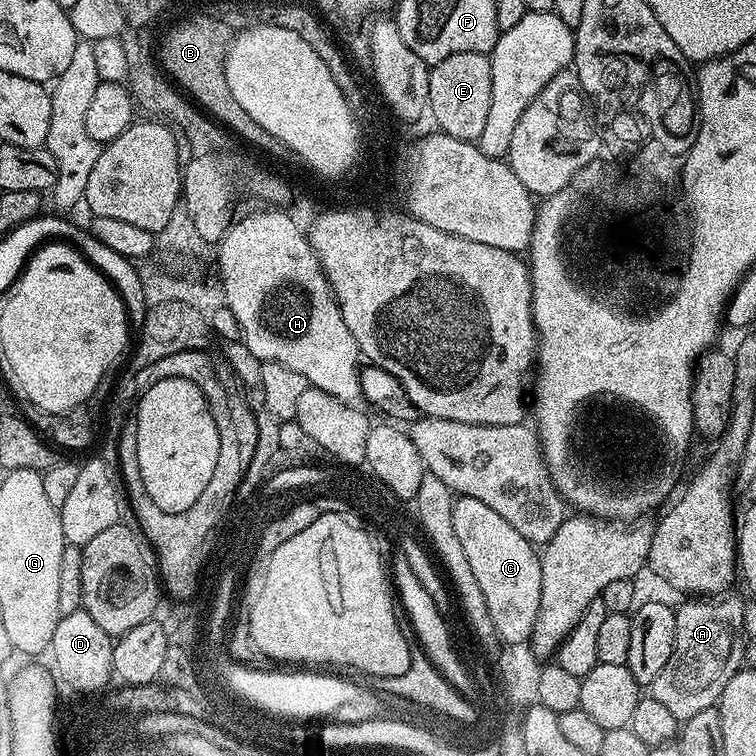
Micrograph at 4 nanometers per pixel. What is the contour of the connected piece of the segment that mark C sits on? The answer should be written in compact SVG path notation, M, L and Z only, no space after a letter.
M459 497L453 506L454 531L462 542L466 559L482 588L494 630L505 645L517 646L531 641L534 618L542 598L542 566L537 549L506 518L501 518L478 498Z

